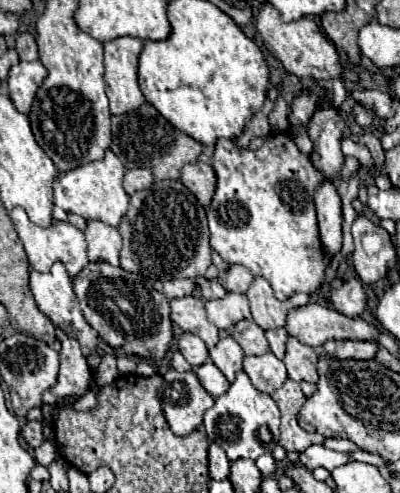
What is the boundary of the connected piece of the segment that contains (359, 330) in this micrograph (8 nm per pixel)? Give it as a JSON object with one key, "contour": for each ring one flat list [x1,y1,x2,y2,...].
{"contour":[[320,303,292,309,286,317,286,331,290,337,296,337,314,349,322,347,330,339,376,341,376,329,370,323,362,319,350,319]]}

